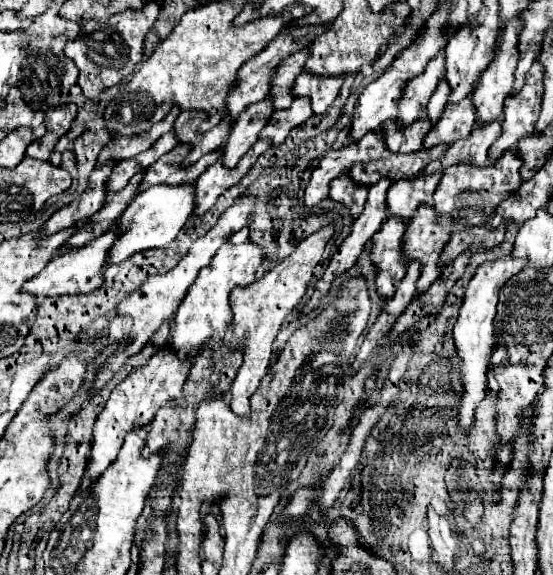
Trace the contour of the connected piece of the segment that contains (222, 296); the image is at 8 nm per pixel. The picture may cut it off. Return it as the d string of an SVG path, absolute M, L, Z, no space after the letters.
M245 241L241 245L227 243L219 247L211 263L199 271L199 277L189 287L181 307L175 313L175 327L167 339L167 347L177 353L177 357L195 357L207 347L221 343L229 331L233 313L229 307L229 291L233 287L245 287L255 281L257 269L263 265L263 249L257 243Z

